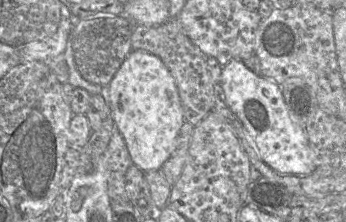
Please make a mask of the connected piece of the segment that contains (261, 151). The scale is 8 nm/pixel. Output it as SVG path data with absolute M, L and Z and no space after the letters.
M241 59L228 61L222 69L221 85L224 99L242 122L261 159L280 174L305 176L316 165L304 127L293 121L278 83L253 72Z

